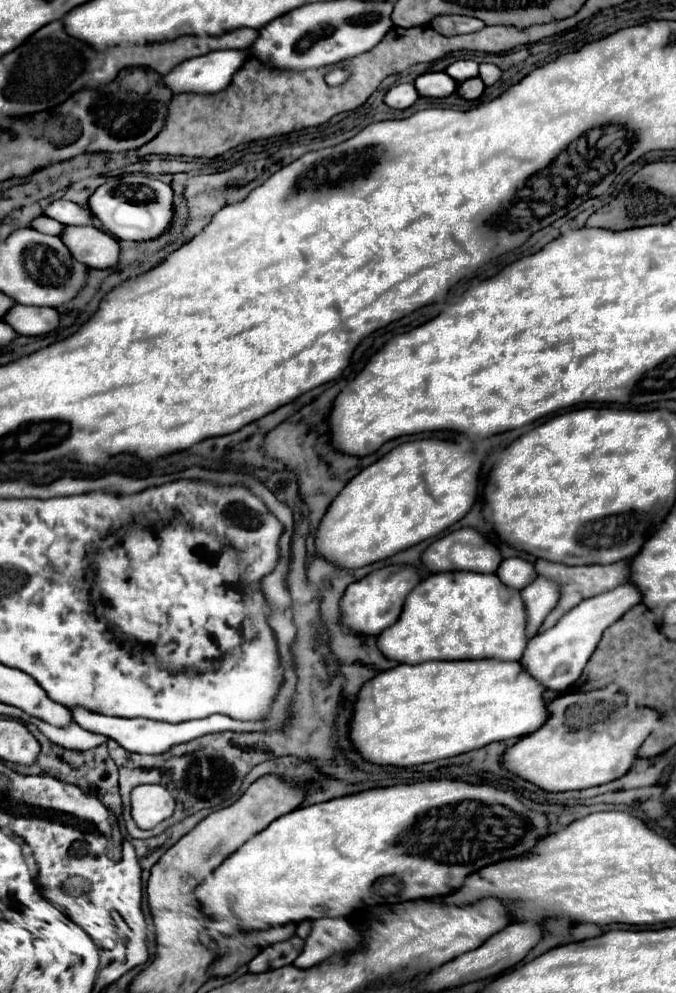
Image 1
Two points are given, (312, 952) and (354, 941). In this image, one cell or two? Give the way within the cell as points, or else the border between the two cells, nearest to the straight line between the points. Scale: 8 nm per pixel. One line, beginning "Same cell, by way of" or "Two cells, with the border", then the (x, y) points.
Same cell, by way of (328, 946)

